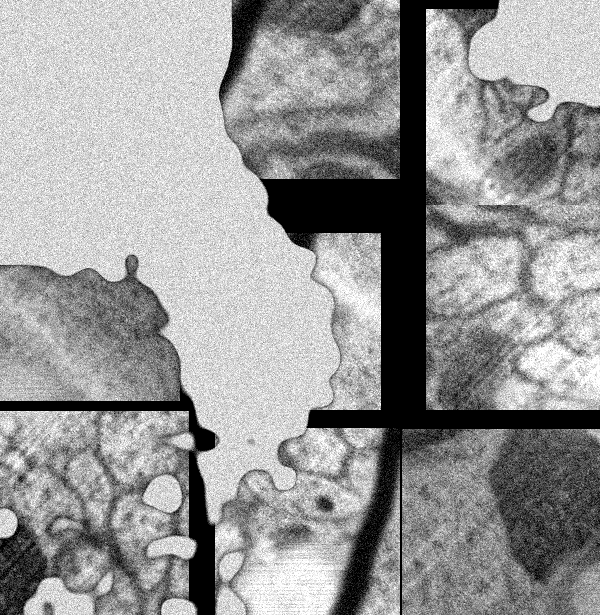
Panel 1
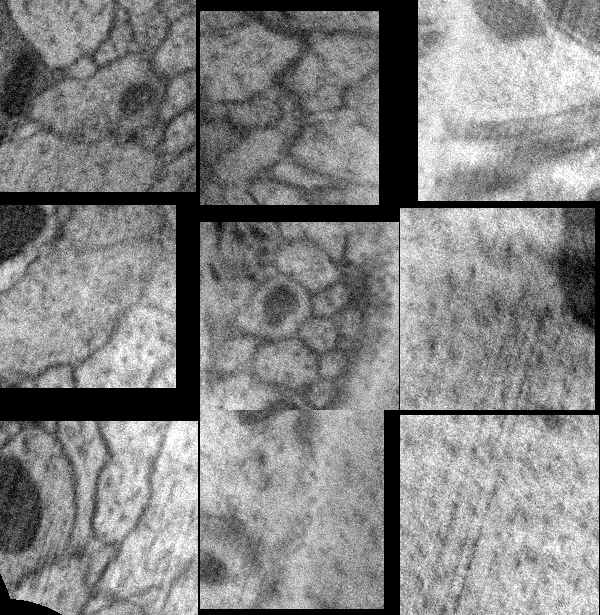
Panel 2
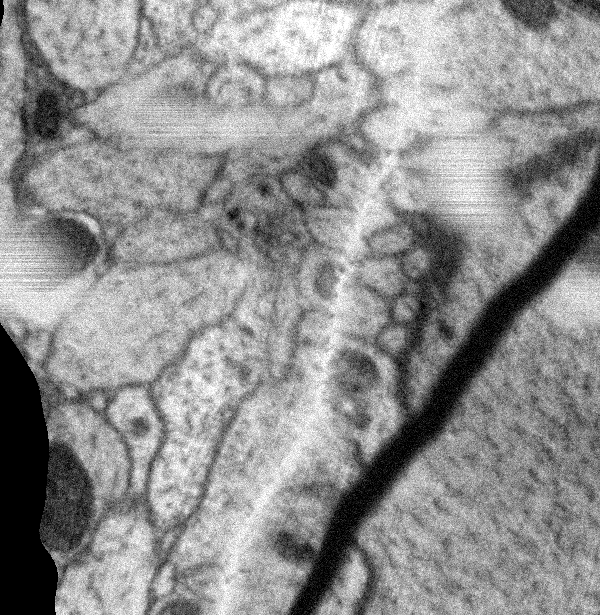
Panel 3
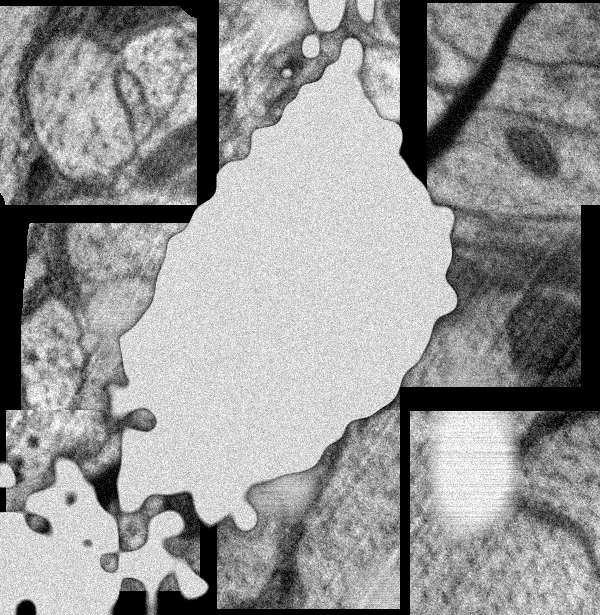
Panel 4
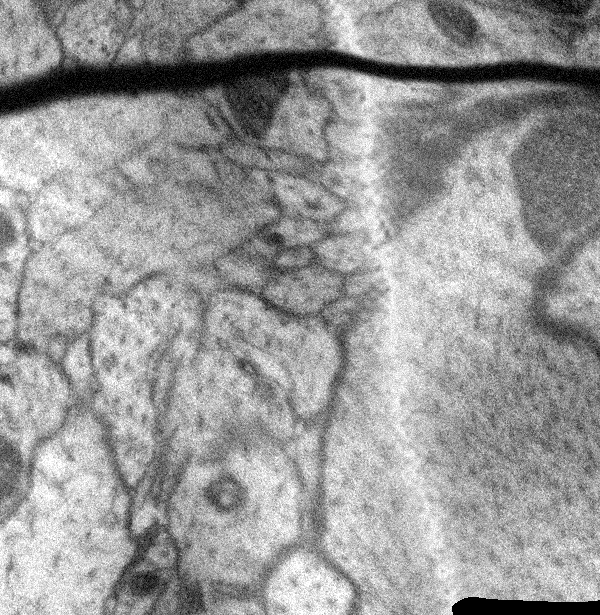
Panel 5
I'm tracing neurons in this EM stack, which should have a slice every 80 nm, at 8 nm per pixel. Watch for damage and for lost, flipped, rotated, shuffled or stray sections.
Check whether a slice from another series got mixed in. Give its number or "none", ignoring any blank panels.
none

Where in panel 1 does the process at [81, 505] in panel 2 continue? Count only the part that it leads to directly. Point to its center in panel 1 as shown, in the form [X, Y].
[85, 474]

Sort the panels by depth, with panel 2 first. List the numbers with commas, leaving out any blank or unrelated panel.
2, 3, 1, 5, 4

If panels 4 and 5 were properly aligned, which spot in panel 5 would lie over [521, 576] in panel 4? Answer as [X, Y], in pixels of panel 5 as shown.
[539, 416]

